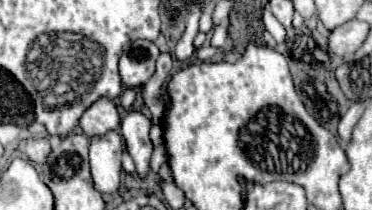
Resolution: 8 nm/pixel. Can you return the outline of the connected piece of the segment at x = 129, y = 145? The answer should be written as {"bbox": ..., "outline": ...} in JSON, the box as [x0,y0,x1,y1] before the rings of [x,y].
{"bbox":[122,111,152,179],"outline":[[[128,111],[122,119],[122,137],[126,141],[126,149],[136,163],[136,173],[144,179],[150,171],[150,155],[152,155],[152,141],[148,137],[152,121],[144,117],[140,111]]]}

